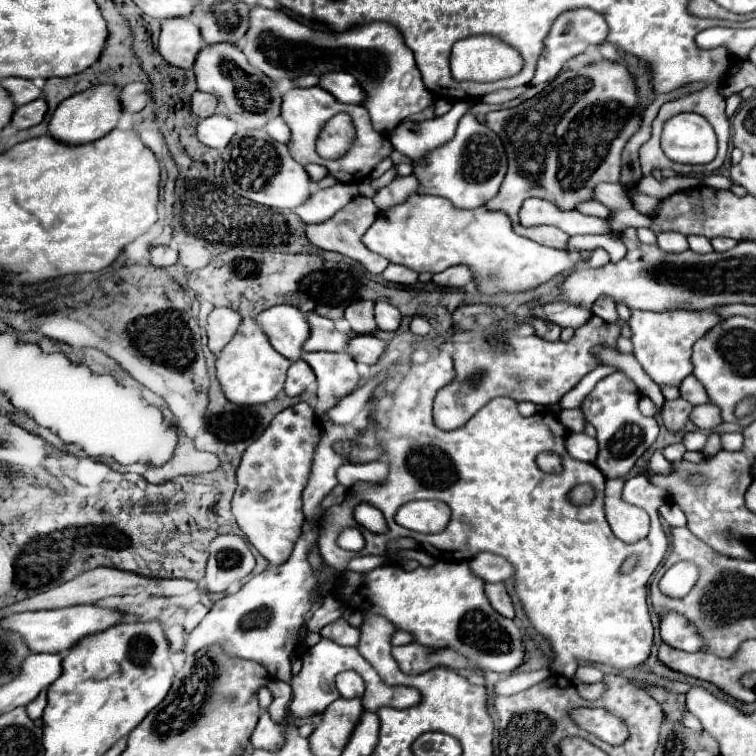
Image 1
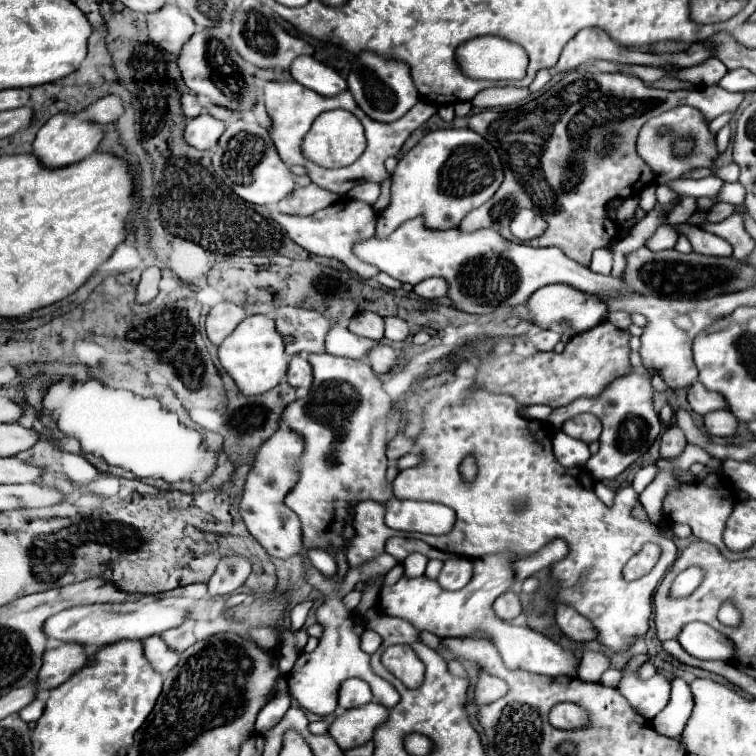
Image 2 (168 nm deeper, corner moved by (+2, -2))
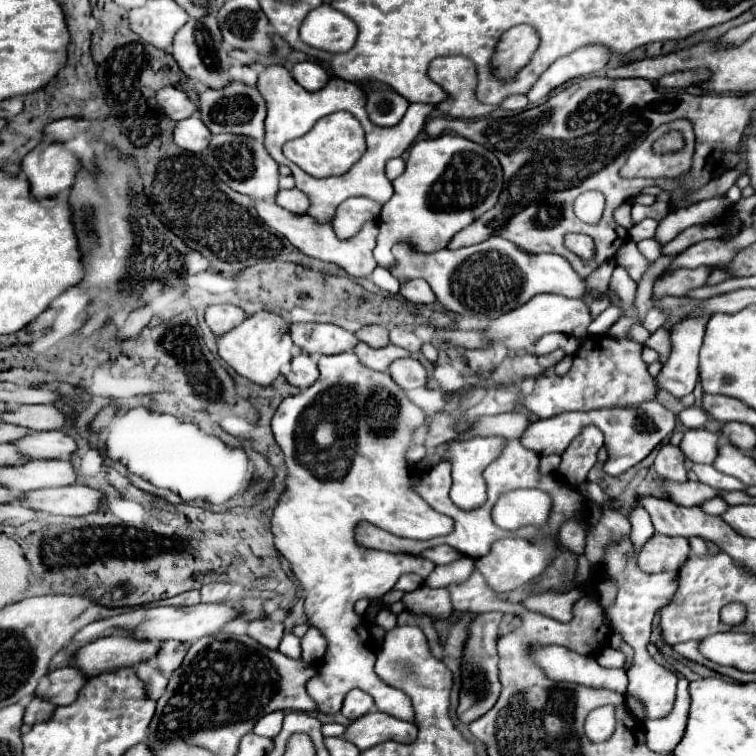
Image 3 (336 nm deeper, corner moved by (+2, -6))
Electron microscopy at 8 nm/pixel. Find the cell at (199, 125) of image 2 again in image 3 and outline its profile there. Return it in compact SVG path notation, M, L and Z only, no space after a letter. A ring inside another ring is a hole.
M198 116L176 122L176 146L188 152L194 152L194 154L204 152L210 144L210 138L212 138L212 132Z

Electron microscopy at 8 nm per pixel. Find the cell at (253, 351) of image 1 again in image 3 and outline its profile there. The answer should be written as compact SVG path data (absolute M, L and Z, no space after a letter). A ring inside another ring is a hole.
M266 310L256 312L254 316L238 324L234 330L218 338L220 358L230 368L234 368L240 376L248 378L258 386L270 386L278 376L286 374L286 368L290 366L292 360L292 352L294 352L294 344L288 334L288 324L278 314Z

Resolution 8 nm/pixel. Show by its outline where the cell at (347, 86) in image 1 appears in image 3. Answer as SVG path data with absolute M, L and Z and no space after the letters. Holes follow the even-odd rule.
M310 60L298 62L298 64L292 68L292 76L294 76L294 80L296 80L302 88L306 88L306 90L310 90L310 92L322 90L322 88L328 84L328 80L330 80L328 74L326 74L326 70L324 70L320 64L310 62Z

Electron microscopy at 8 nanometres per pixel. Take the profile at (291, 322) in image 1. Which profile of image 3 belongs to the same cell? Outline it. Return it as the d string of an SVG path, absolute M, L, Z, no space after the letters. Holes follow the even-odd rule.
M304 322L304 324L290 324L292 342L308 354L338 354L352 350L358 340L348 330L336 324L322 324L322 322Z

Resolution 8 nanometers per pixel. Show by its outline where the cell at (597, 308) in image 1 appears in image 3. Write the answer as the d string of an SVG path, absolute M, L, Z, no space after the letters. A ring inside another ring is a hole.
M638 322L628 330L628 338L630 338L630 340L636 340L636 342L640 342L640 344L644 344L648 336L650 336L650 332L648 332L642 324L638 324Z

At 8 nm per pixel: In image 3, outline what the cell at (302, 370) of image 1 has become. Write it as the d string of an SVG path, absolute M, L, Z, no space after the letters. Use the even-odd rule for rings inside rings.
M298 354L296 358L292 358L292 370L288 374L288 382L292 386L304 390L310 384L314 384L316 378L318 378L316 360L312 360L308 354Z

